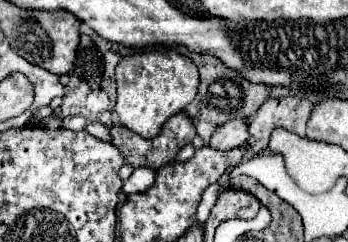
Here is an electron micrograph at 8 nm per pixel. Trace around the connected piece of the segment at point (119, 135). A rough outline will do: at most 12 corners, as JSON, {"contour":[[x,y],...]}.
{"contour":[[184,112],[154,138],[112,124],[112,144],[124,162],[158,170],[192,142],[196,128]]}

